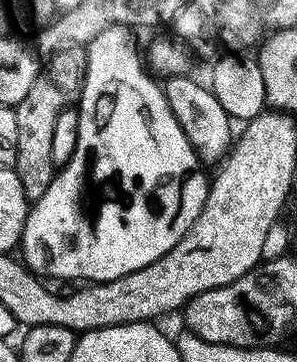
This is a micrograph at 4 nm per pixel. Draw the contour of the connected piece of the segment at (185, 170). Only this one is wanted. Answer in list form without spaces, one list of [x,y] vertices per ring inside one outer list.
[[[131,27],[109,28],[106,33],[100,34],[99,38],[95,38],[87,47],[89,65],[87,66],[85,89],[83,89],[79,101],[79,140],[75,146],[75,152],[71,162],[67,162],[53,177],[47,194],[43,195],[41,201],[32,205],[21,235],[19,252],[22,252],[20,255],[23,257],[23,263],[38,278],[50,276],[53,280],[81,280],[77,282],[105,284],[121,279],[125,275],[135,274],[136,271],[159,262],[164,255],[179,245],[179,242],[195,226],[195,222],[209,198],[211,176],[204,172],[206,169],[203,167],[201,157],[191,146],[183,126],[179,126],[179,118],[175,118],[175,114],[171,110],[164,87],[150,75],[143,65],[143,56],[141,52],[137,53],[137,40],[133,35],[135,32]]]

